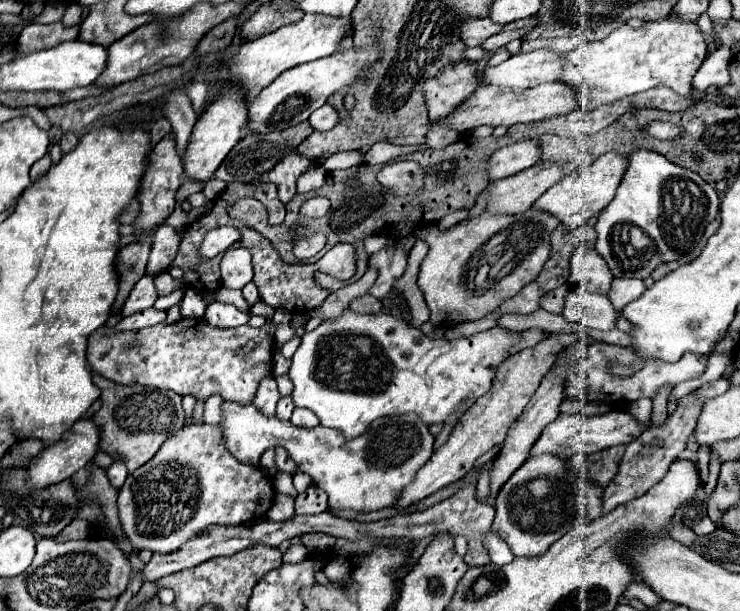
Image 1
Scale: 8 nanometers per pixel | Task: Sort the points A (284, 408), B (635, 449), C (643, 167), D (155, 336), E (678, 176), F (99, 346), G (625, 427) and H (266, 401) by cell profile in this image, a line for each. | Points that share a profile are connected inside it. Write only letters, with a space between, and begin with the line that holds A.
A
B
C E
D F
G
H

